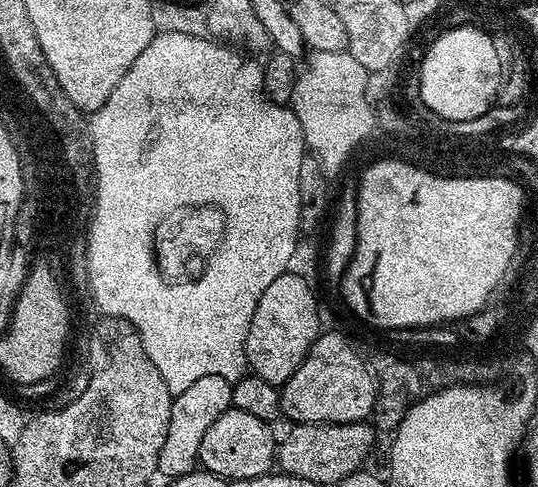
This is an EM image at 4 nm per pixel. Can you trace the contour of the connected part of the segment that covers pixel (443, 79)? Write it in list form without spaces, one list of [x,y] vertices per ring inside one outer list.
[[[457,30],[457,34],[439,35],[432,41],[429,51],[421,58],[420,70],[421,92],[428,108],[447,121],[469,121],[492,111],[503,81],[503,75],[497,70],[497,57],[500,54],[493,54],[492,44],[485,42],[482,34],[473,34],[473,30]]]

